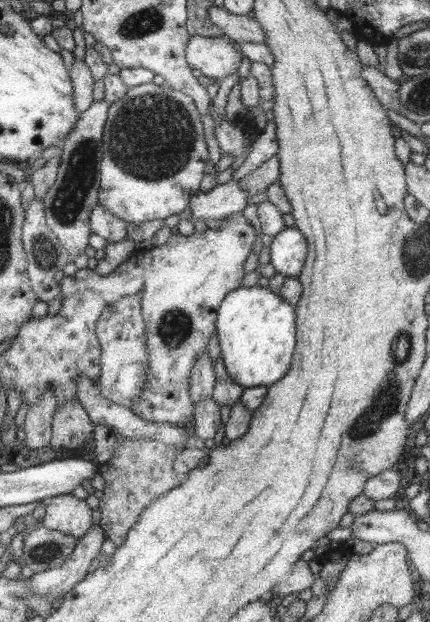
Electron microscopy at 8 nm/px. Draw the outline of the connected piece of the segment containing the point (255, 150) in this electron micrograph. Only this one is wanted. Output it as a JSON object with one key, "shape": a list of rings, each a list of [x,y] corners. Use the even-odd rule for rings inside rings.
{"shape":[[[273,120],[267,122],[265,128],[251,144],[251,149],[245,161],[239,166],[236,173],[234,173],[236,178],[244,178],[247,174],[256,170],[261,164],[264,164],[266,160],[277,154],[277,150],[279,149],[276,140],[277,126]]]}

